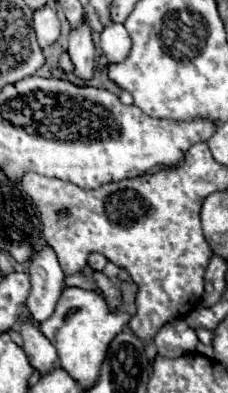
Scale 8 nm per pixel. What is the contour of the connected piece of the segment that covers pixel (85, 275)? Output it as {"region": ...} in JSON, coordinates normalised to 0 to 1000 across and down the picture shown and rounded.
{"region":[[[377,679],[360,695],[342,695],[342,700],[298,700],[289,705],[289,725],[325,725],[325,730],[368,730],[368,735],[430,735],[421,730],[421,720],[412,720],[412,710],[404,710],[404,684],[395,679]]]}

